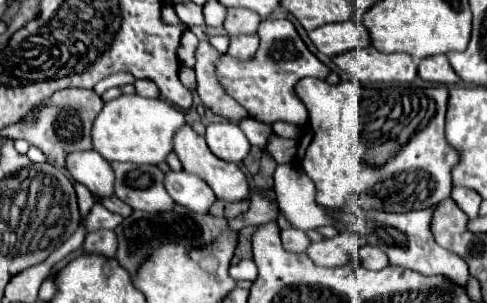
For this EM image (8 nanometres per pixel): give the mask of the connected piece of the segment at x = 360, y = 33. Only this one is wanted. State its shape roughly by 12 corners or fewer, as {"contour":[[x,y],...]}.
{"contour":[[357,21],[327,23],[307,35],[329,57],[371,45]]}

